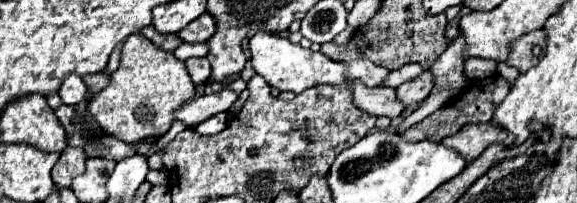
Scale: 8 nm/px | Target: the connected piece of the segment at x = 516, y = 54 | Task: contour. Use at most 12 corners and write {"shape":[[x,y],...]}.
{"shape":[[544,29],[527,33],[513,41],[507,65],[529,71],[539,57],[535,47],[545,47]]}

